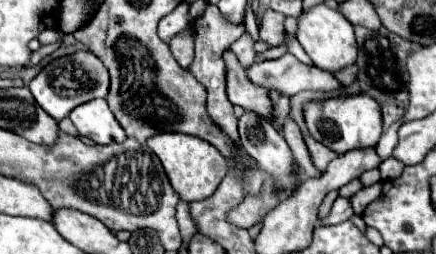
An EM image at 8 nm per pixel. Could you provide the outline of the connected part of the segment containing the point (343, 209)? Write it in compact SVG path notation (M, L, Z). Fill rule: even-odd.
M338 196L328 218L322 222L322 226L328 226L328 224L340 224L344 220L350 220L354 216L354 210L352 210L352 204L350 204L350 198L342 198Z

